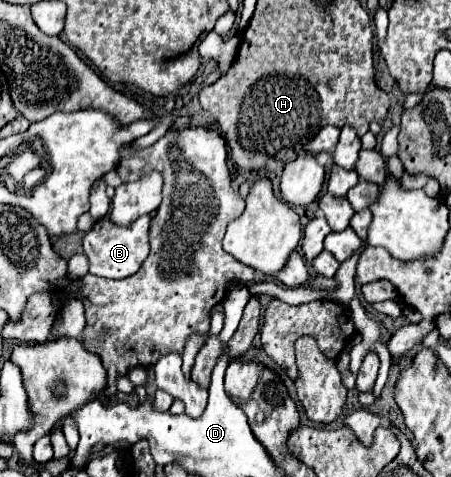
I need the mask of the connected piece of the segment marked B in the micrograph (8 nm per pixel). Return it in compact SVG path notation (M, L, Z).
M149 215L139 217L133 225L127 229L119 229L119 225L113 225L109 217L99 219L93 229L83 237L83 251L89 257L89 273L107 277L107 279L125 279L133 273L139 271L143 261L149 255L149 241L147 241L147 231L149 231Z

